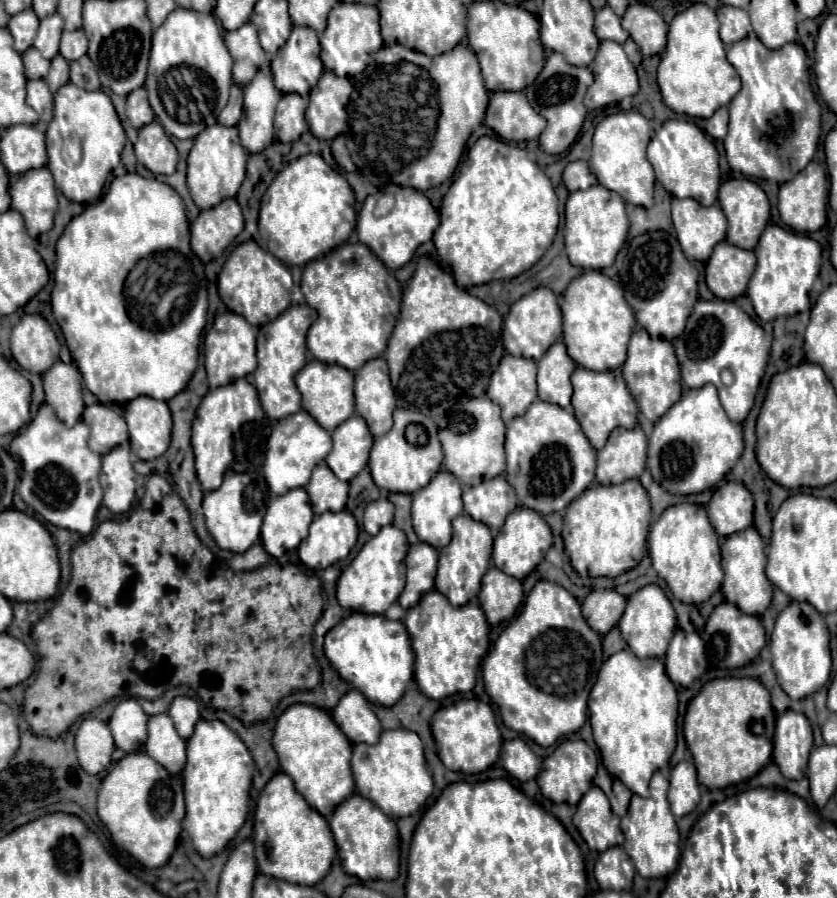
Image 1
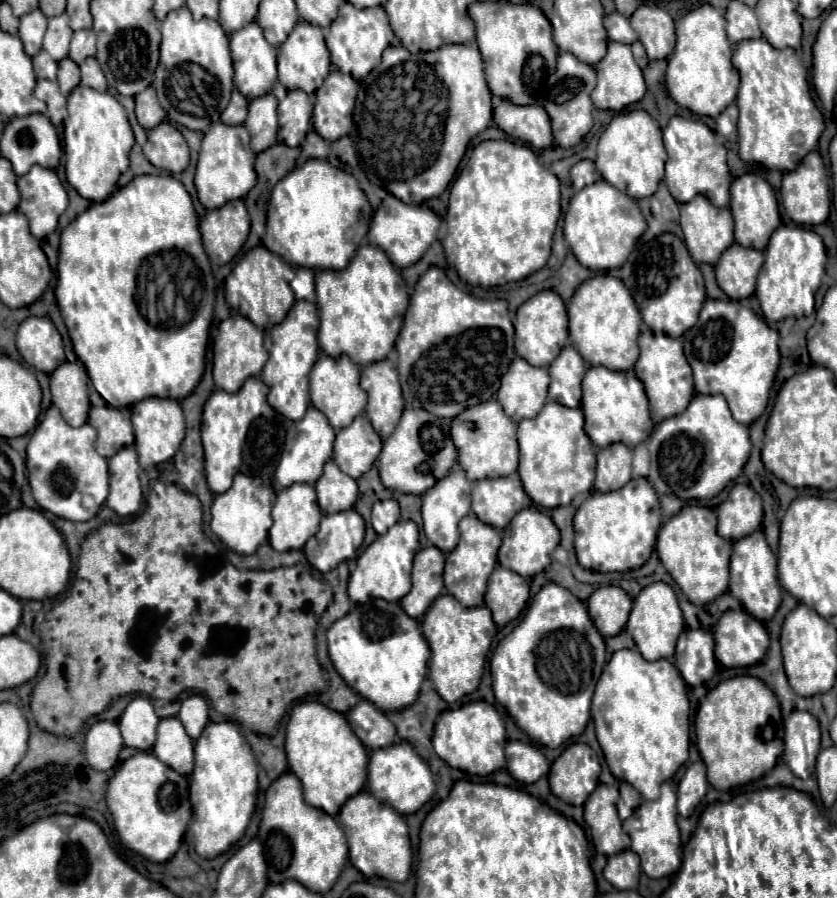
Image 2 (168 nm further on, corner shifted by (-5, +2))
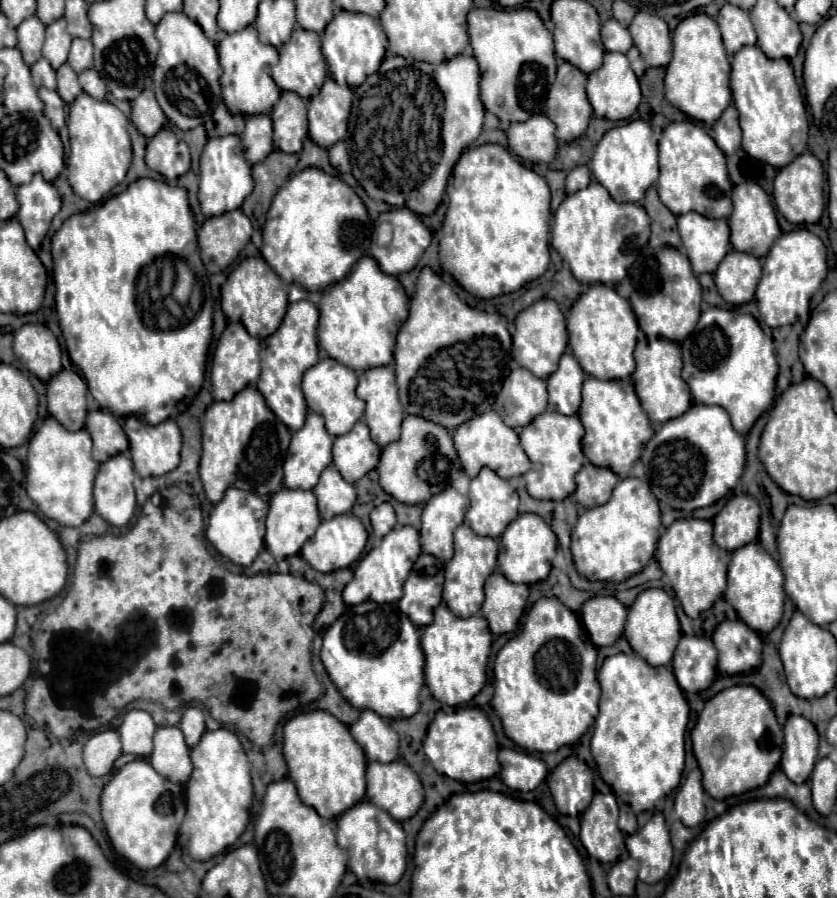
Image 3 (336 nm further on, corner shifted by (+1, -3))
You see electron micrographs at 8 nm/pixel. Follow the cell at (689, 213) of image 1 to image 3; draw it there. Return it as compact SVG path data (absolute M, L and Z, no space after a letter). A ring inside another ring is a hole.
M691 211L677 217L677 229L697 275L713 273L731 249L727 219L709 219Z

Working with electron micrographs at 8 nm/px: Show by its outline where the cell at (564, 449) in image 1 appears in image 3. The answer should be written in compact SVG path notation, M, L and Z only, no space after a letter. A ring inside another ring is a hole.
M545 411L519 431L519 439L523 451L531 461L531 471L523 475L527 483L527 493L535 499L543 501L563 501L571 493L575 493L577 483L575 475L585 463L585 455L581 451L583 427L577 415L557 415L557 411Z

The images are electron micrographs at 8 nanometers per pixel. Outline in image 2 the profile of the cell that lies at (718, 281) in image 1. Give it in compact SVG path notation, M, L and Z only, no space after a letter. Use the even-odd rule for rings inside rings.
M739 244L729 246L715 264L719 288L733 300L749 298L755 292L755 278L763 266L763 252Z

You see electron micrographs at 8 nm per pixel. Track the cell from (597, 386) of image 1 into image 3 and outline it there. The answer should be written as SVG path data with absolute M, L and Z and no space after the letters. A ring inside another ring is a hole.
M587 377L583 383L583 401L581 401L581 423L585 435L581 439L583 453L593 465L609 467L619 477L627 477L631 465L639 459L645 443L653 437L649 417L641 409L641 403L633 391L631 379L611 379L603 381L597 377Z

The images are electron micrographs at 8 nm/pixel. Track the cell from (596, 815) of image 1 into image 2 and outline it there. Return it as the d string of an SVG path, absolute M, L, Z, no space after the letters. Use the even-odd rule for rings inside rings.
M599 784L585 802L585 822L591 828L591 840L599 854L613 856L629 848L631 840L621 828L617 816L617 788Z

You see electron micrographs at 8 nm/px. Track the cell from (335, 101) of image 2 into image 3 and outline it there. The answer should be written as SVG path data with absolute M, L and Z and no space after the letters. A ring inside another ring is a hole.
M329 77L323 83L319 95L315 95L309 101L309 137L319 147L329 149L337 141L345 139L345 135L347 135L347 119L349 119L349 111L351 111L351 97L353 97L353 91L349 87L343 87L335 79Z

